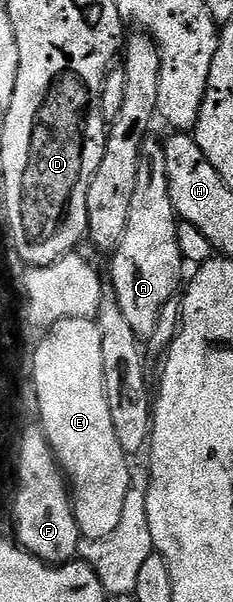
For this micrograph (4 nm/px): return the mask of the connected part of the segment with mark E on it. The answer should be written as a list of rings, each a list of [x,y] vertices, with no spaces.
[[[66,318],[49,328],[39,338],[36,345],[36,354],[34,355],[34,381],[37,384],[38,391],[38,414],[39,424],[42,426],[48,442],[52,448],[52,454],[66,478],[67,484],[70,486],[70,496],[72,498],[72,514],[76,516],[76,522],[80,528],[81,538],[89,541],[97,541],[106,535],[110,535],[110,531],[114,531],[114,527],[118,527],[118,519],[122,519],[122,507],[126,503],[126,487],[128,486],[128,474],[130,472],[129,458],[122,451],[122,447],[118,443],[118,435],[114,435],[114,423],[110,423],[110,407],[106,403],[106,391],[104,390],[104,372],[102,371],[102,335],[100,334],[100,326],[95,320],[86,318]]]

